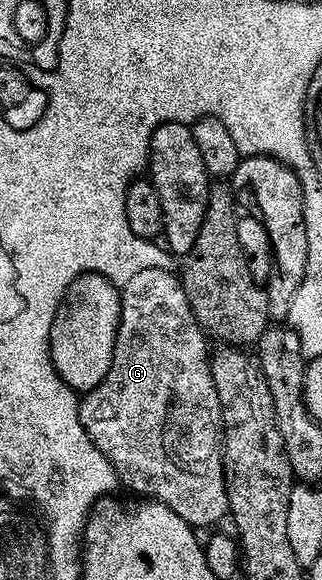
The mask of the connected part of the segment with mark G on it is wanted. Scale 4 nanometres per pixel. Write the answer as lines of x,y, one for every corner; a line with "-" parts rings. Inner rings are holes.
156,267
155,269
143,269
143,273
135,273
131,281
123,284
121,300
125,302
122,310
121,323
117,327
115,337
115,349
111,357
111,365
107,375
103,377
102,383
93,391
88,392
80,400
79,418
85,426
86,433
91,437
91,441
101,451
101,454
113,464
113,470
118,476
130,475
135,482
141,483
141,487
152,498
158,502
166,503
172,511
179,513
183,521
187,521
194,529
209,527
212,523
217,523
221,518
226,518
229,509
229,489
225,486
225,464
223,462
223,428
221,425
221,402
219,393
213,380
213,368
211,366
210,352
205,352
207,336
197,324
195,313
187,301
185,287
181,284
180,278
173,271
164,271

